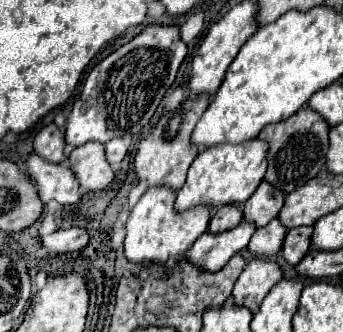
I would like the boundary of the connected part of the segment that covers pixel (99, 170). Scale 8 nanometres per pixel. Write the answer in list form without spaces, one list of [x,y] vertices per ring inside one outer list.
[[[88,142],[74,148],[68,160],[70,170],[84,192],[100,192],[114,180],[114,172],[106,162],[104,146],[100,142]]]

